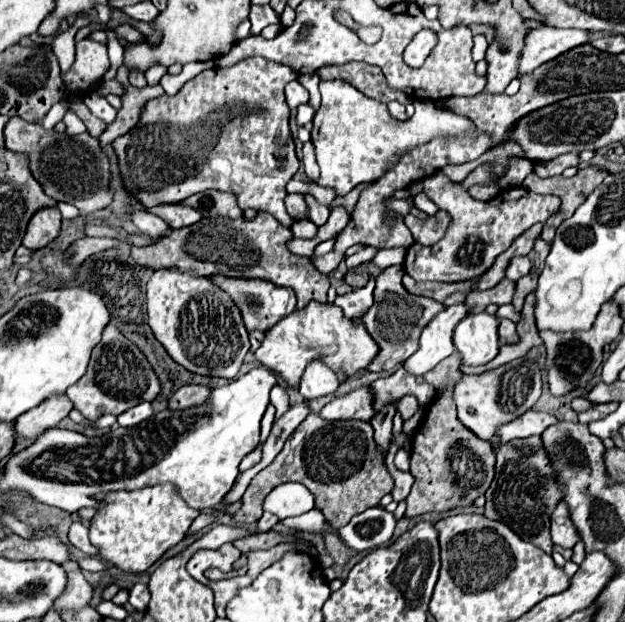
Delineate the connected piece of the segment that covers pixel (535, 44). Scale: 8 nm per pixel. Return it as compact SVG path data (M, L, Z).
M538 28L530 30L524 38L524 48L520 52L518 76L526 76L528 72L536 70L540 64L576 48L588 40L584 30L572 28Z

